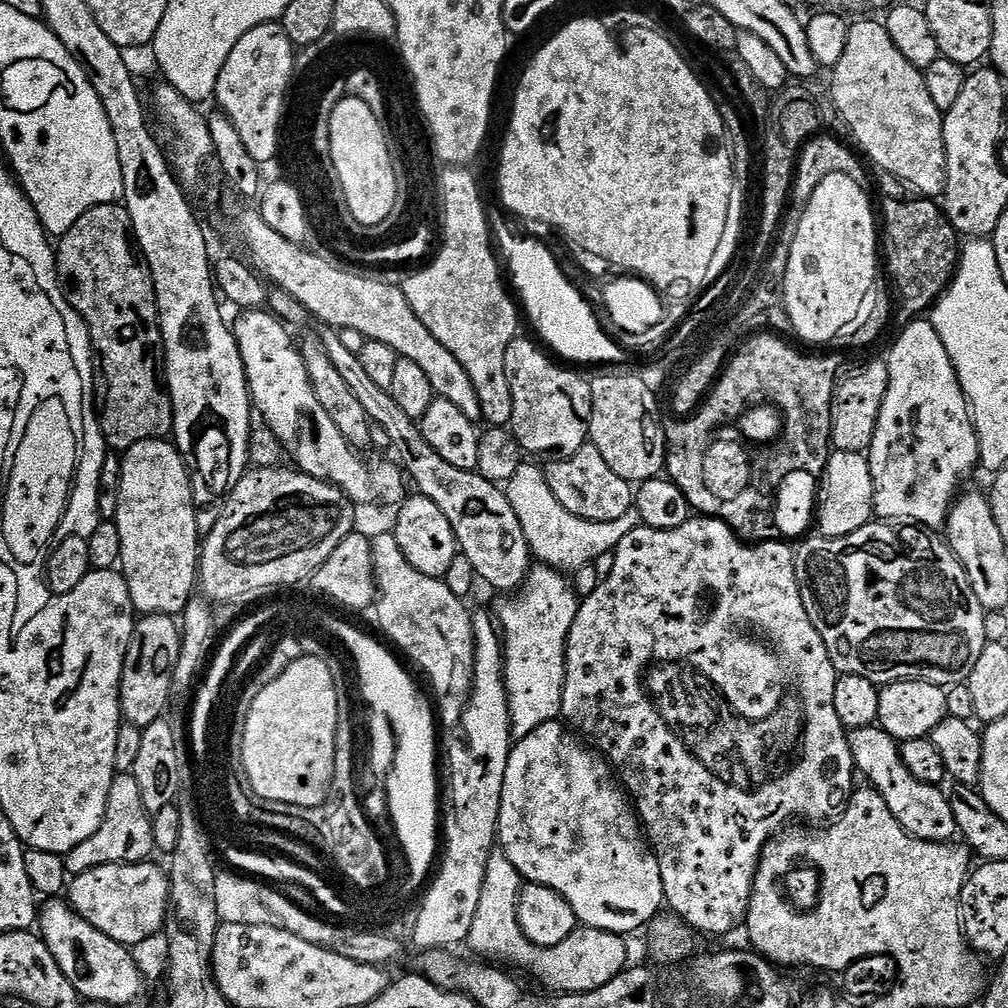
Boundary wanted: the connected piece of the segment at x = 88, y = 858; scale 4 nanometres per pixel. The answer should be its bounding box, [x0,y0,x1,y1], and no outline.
[64,774,156,876]

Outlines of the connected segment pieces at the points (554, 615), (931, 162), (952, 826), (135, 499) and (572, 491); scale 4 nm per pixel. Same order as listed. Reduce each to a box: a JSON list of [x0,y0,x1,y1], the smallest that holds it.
[[498,566,581,738],[831,18,946,198],[848,726,957,844],[116,438,202,617],[542,442,634,522]]

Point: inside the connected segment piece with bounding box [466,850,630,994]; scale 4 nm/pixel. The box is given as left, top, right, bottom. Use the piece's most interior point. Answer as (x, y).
(587, 958)

